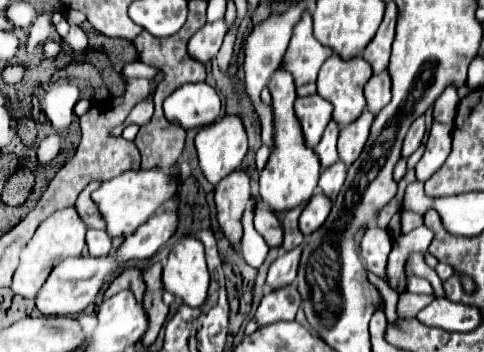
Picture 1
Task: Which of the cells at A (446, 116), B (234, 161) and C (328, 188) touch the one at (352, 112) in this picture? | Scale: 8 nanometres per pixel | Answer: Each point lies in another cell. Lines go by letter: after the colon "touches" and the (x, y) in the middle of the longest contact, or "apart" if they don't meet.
A: apart
B: apart
C: apart

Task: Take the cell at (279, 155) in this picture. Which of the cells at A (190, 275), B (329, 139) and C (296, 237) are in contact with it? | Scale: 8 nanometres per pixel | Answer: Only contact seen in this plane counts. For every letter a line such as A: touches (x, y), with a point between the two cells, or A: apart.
A: apart
B: touches (318, 159)
C: touches (291, 209)

